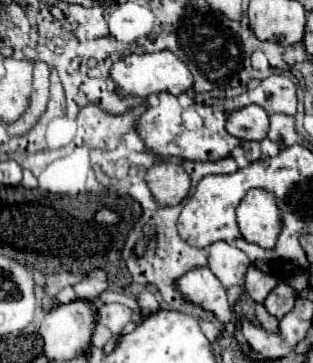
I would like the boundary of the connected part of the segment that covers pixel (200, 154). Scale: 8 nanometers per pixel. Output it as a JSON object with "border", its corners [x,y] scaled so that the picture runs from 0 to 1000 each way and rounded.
{"border":[[[527,253],[514,264],[514,281],[502,292],[476,292],[444,325],[438,325],[438,369],[457,380],[463,402],[476,419],[534,435],[534,430],[565,430],[585,441],[629,441],[629,446],[655,446],[655,441],[700,441],[738,424],[738,413],[751,402],[764,402],[764,380],[738,375],[719,358],[719,309],[706,298],[681,298],[681,292],[655,292],[655,287],[610,287],[610,303],[629,309],[636,336],[617,353],[597,353],[585,336],[585,298],[572,287],[572,275]]]}

